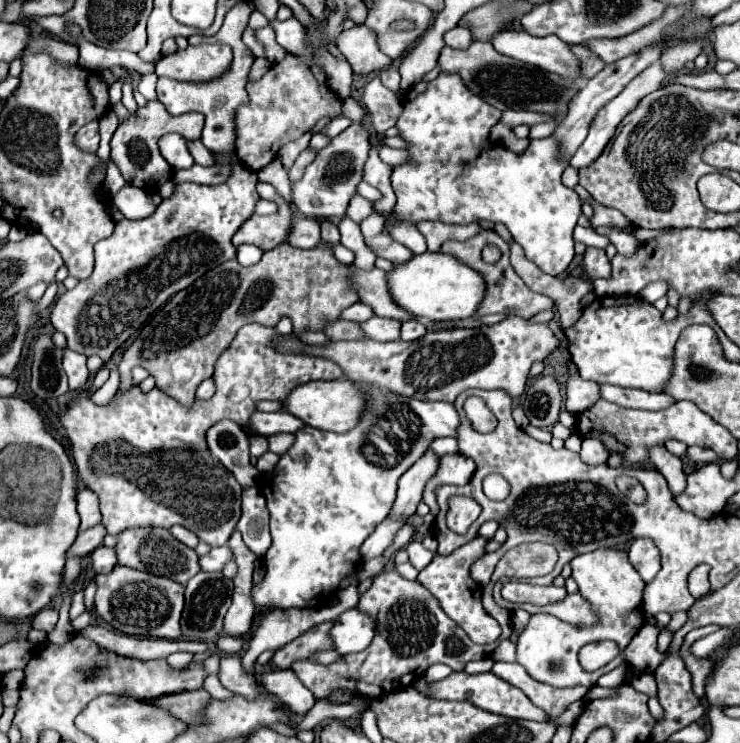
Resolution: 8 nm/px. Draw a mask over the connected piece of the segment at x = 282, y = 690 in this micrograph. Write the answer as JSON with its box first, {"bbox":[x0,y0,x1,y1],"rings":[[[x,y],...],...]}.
{"bbox":[259,669,315,715],"rings":[[[291,669],[265,673],[259,685],[271,695],[277,695],[281,705],[285,705],[285,709],[289,709],[293,715],[305,715],[315,705],[313,693],[307,691]]]}

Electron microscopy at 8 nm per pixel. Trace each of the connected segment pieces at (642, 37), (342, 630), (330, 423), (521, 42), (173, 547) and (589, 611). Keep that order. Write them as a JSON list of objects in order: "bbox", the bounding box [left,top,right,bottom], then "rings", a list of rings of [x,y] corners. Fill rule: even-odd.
[{"bbox":[583,7,687,63],"rings":[[[669,7],[661,19],[657,19],[655,23],[627,35],[621,39],[593,39],[589,43],[583,43],[589,51],[593,51],[597,57],[601,57],[603,63],[615,63],[627,55],[633,55],[637,51],[641,51],[643,47],[657,43],[661,39],[661,31],[663,27],[667,27],[669,23],[679,21],[685,15],[687,7]]]},{"bbox":[329,609,373,653],"rings":[[[349,609],[335,619],[335,625],[329,631],[333,647],[337,653],[357,653],[363,651],[373,639],[373,621],[357,609]]]},{"bbox":[283,381,365,433],"rings":[[[309,381],[297,385],[287,399],[283,401],[283,409],[291,415],[297,415],[305,425],[311,425],[315,429],[323,431],[335,431],[335,433],[347,433],[353,429],[365,409],[365,395],[357,389],[353,381]]]},{"bbox":[491,29,579,77],"rings":[[[501,29],[497,35],[491,37],[491,45],[507,57],[543,67],[545,71],[553,71],[561,77],[579,75],[575,55],[569,51],[569,45],[565,45],[555,35],[533,37],[523,29]]]},{"bbox":[115,527,199,585],"rings":[[[131,527],[121,531],[117,535],[115,553],[117,553],[117,561],[125,567],[149,571],[153,575],[163,575],[175,579],[181,585],[185,585],[195,573],[199,573],[197,553],[187,545],[183,545],[181,541],[177,541],[167,529],[161,527]]]},{"bbox":[523,593,599,627],"rings":[[[579,593],[570,594],[563,602],[557,602],[547,607],[537,607],[537,605],[523,605],[525,611],[529,613],[547,613],[565,621],[565,623],[571,623],[571,625],[577,625],[577,627],[591,627],[591,625],[597,625],[599,623],[599,615],[593,611],[591,603],[586,601]]]}]

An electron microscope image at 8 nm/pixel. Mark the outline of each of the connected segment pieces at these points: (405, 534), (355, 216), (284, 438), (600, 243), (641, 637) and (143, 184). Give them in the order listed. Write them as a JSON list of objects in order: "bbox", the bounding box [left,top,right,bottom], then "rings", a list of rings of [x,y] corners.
[{"bbox":[383,524,414,561],"rings":[[[405,524],[396,534],[394,541],[390,547],[388,547],[383,556],[388,561],[394,554],[395,551],[400,550],[409,543],[412,538],[414,529],[411,525]]]},{"bbox":[347,195,377,223],"rings":[[[355,195],[355,197],[351,199],[349,207],[347,207],[347,217],[353,219],[355,223],[361,223],[363,219],[367,219],[367,217],[373,215],[373,213],[377,213],[375,207],[373,207],[373,201],[363,199],[361,195]]]},{"bbox":[267,433,295,455],"rings":[[[291,433],[271,435],[271,437],[267,437],[267,441],[269,441],[269,451],[273,451],[273,453],[277,453],[277,455],[283,455],[283,453],[291,447],[293,439],[295,439],[295,437],[293,437]]]},{"bbox":[573,225,609,249],"rings":[[[579,225],[575,227],[573,239],[585,243],[587,247],[590,245],[591,247],[601,247],[601,249],[605,249],[605,247],[609,245],[609,239],[607,239],[607,237],[597,235],[593,229],[585,229],[585,227],[579,227]]]},{"bbox":[625,625,663,673],"rings":[[[643,625],[639,633],[631,639],[631,643],[625,649],[627,663],[641,671],[641,673],[653,673],[655,667],[661,663],[663,653],[657,651],[657,635],[659,629],[655,625]]]},{"bbox":[111,101,205,191],"rings":[[[147,101],[145,107],[139,107],[133,115],[129,115],[115,131],[111,139],[111,159],[121,169],[121,175],[127,183],[141,187],[145,191],[159,189],[161,183],[171,179],[171,165],[163,159],[157,147],[157,139],[165,133],[191,133],[191,139],[201,139],[205,117],[201,113],[185,113],[185,115],[169,115],[159,101]]]}]

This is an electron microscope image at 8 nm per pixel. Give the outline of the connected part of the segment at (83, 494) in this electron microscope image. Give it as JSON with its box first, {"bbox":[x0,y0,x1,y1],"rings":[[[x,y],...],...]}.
{"bbox":[77,489,101,531],"rings":[[[87,489],[79,491],[77,503],[79,503],[77,511],[80,516],[79,531],[85,531],[100,523],[101,514],[99,507],[97,507],[97,497],[91,491],[87,491]]]}

